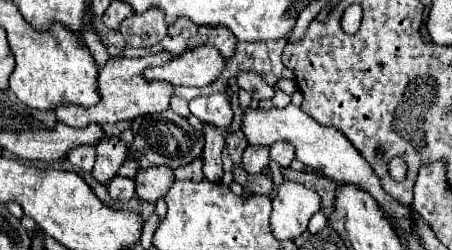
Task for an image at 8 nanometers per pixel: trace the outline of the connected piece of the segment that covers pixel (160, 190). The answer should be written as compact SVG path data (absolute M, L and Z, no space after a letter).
M147 168L139 170L135 184L137 184L137 198L143 202L155 204L159 198L163 198L171 184L173 184L173 170L171 168Z

